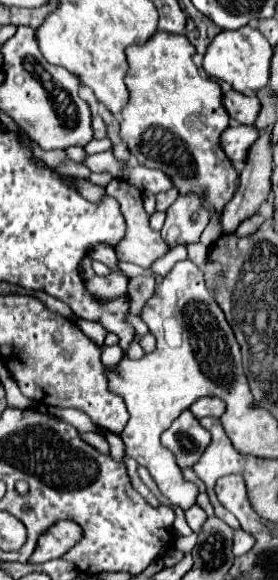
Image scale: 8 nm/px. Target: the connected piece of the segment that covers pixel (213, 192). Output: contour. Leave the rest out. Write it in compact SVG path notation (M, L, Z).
M158 31L144 45L128 47L126 55L128 55L130 69L126 75L126 85L130 91L130 101L122 111L120 137L126 143L126 147L130 149L130 153L136 155L140 165L164 171L170 177L170 181L174 183L174 187L178 189L178 193L182 193L182 195L198 193L204 197L202 205L208 209L214 209L216 215L210 217L210 223L204 229L200 243L212 245L222 235L220 215L222 215L224 205L232 199L232 195L236 191L238 173L220 147L220 135L228 129L228 123L230 123L230 117L222 105L222 89L216 81L200 77L198 67L192 61L194 53L196 53L196 49L192 47L192 43L188 39L184 39L184 35L168 35L166 31L162 31L162 33Z

